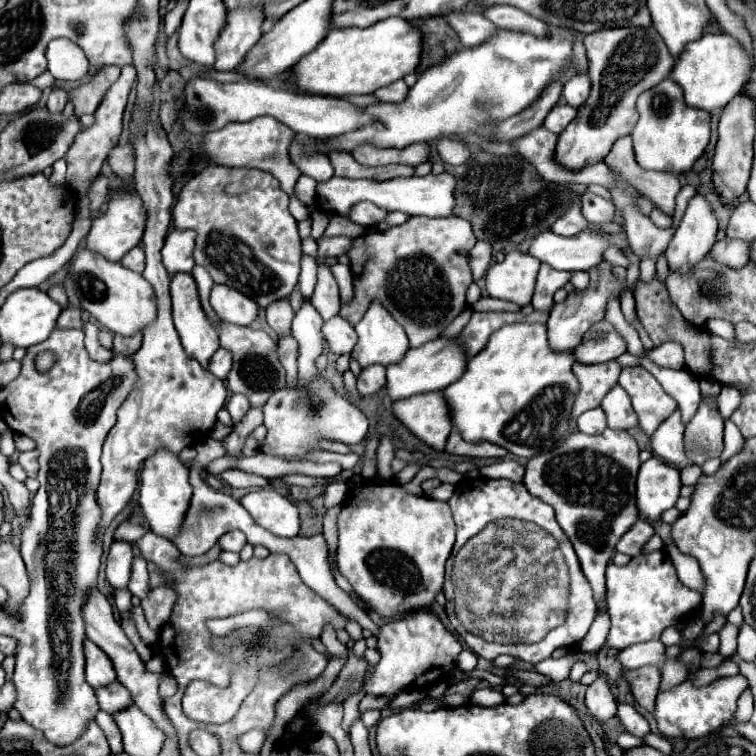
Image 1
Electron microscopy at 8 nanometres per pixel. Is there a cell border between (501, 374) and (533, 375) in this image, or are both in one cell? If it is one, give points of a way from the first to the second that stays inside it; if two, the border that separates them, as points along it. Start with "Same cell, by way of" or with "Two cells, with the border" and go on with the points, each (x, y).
Same cell, by way of (517, 380)

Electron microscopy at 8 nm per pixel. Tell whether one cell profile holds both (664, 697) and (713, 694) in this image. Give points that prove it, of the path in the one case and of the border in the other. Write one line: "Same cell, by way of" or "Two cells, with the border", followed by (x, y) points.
Same cell, by way of (665, 698), (697, 715), (713, 703)

